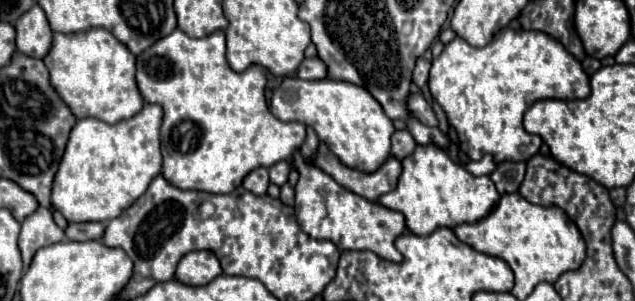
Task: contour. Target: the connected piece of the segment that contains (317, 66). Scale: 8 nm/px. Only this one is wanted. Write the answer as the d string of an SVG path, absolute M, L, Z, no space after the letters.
M305 58L297 68L297 76L303 80L321 80L327 76L327 68L319 58Z

